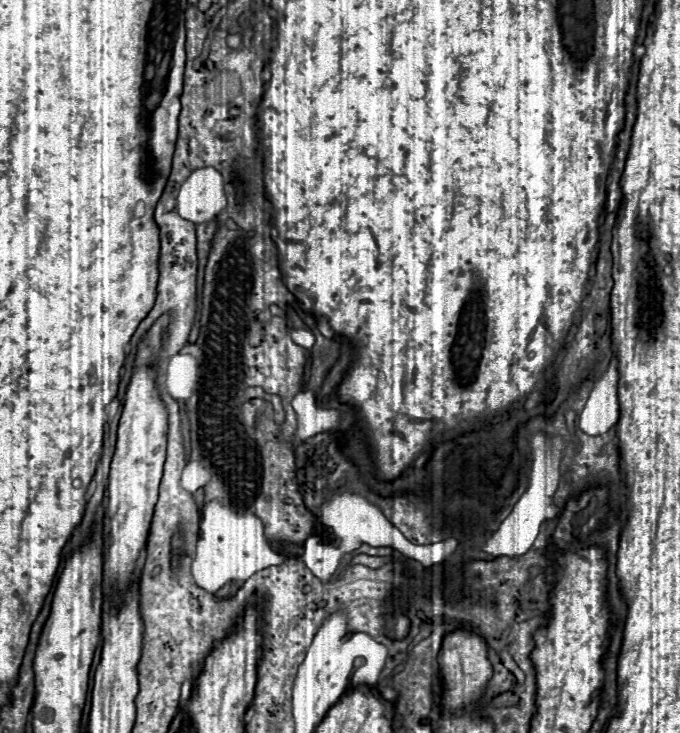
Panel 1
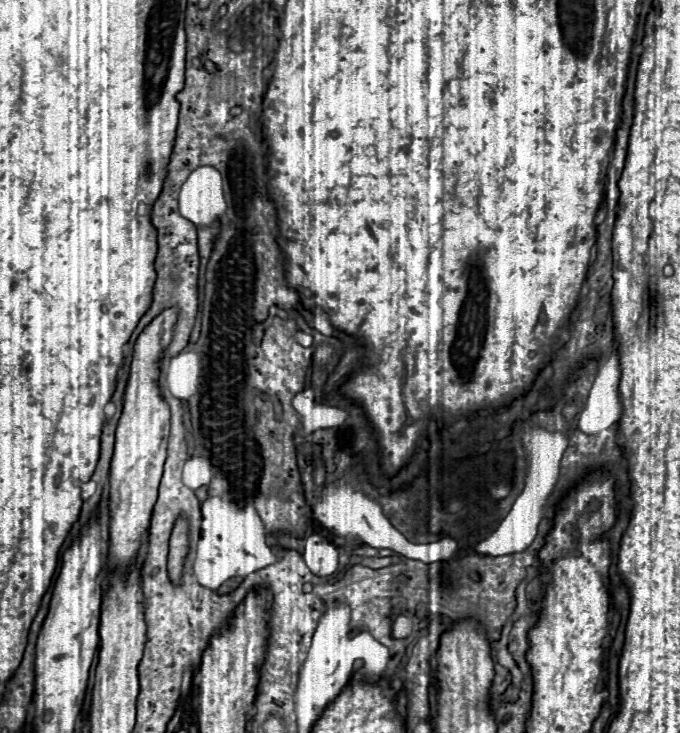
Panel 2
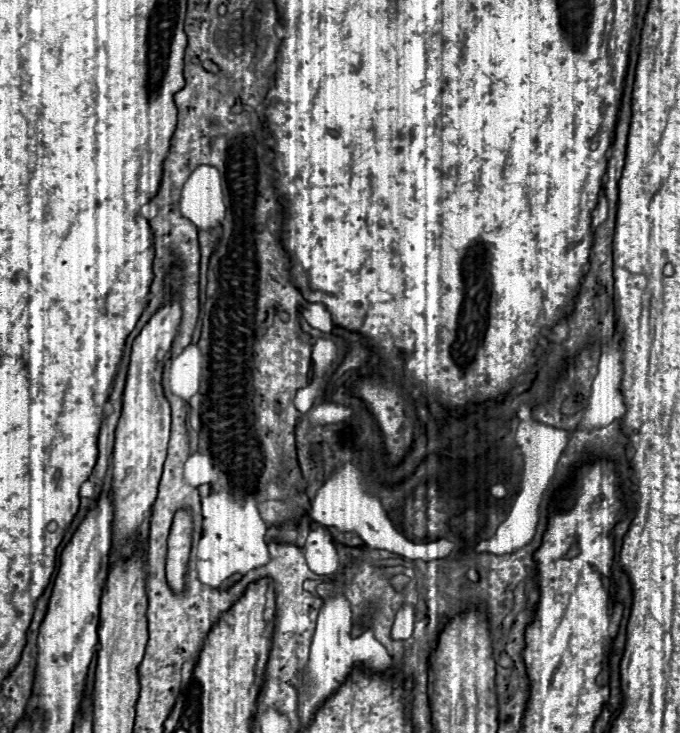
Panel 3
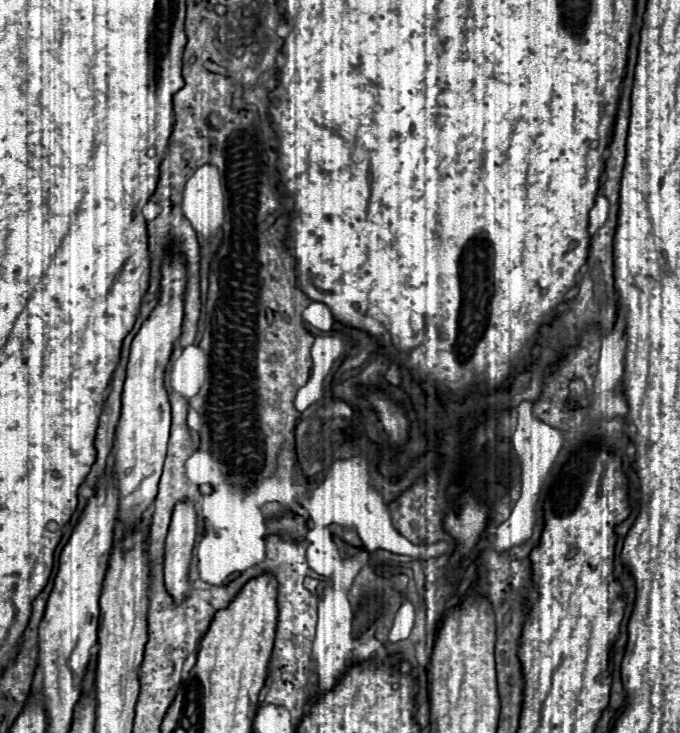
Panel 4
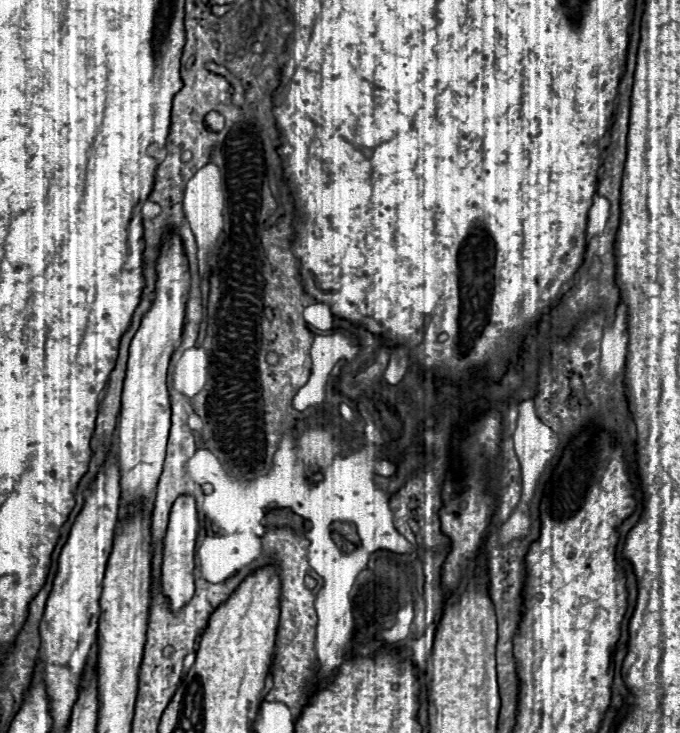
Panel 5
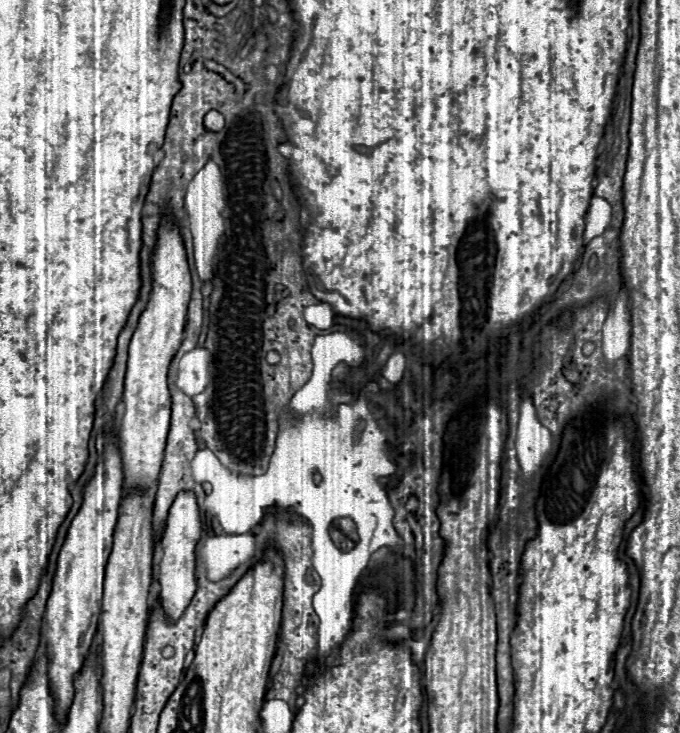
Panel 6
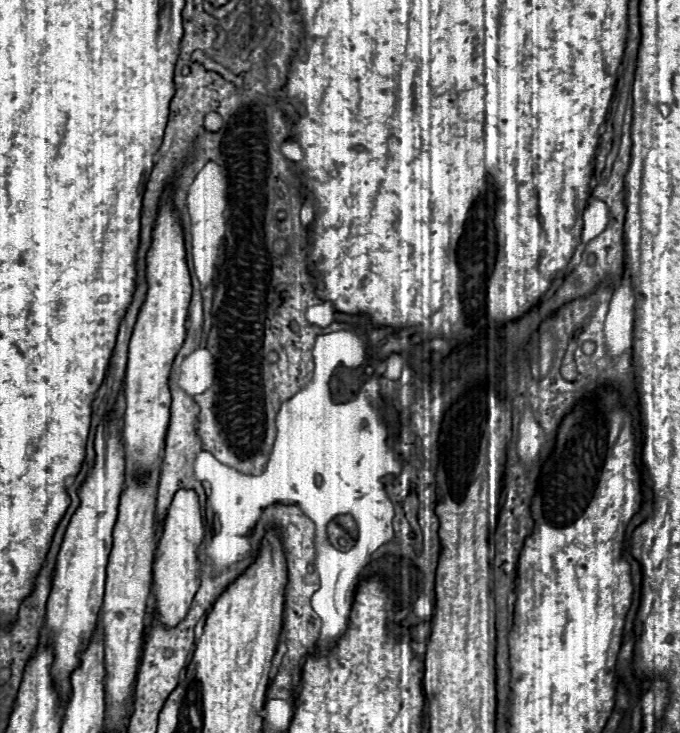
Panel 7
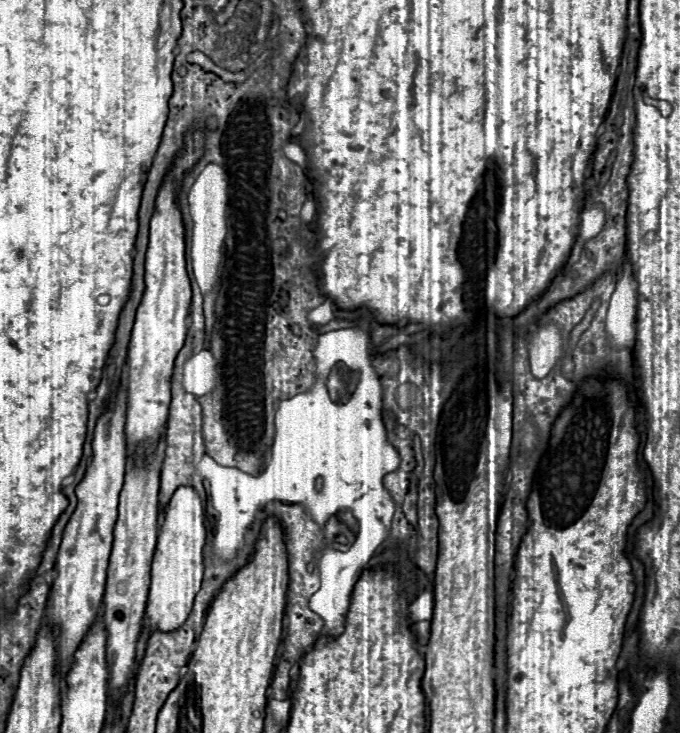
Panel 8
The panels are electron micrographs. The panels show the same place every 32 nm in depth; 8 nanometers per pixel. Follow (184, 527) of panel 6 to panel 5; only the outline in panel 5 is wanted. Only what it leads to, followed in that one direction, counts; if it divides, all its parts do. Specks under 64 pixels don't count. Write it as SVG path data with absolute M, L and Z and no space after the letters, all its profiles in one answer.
M182 496L174 502L170 512L168 532L164 538L164 560L162 560L162 590L168 596L172 610L180 610L194 594L192 568L194 568L196 536L198 536L198 514L196 514L194 498Z

